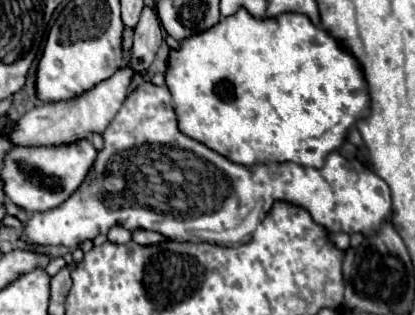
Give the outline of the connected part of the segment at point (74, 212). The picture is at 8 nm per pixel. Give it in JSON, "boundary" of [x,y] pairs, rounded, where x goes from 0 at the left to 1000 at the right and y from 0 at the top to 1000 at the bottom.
{"boundary":[[[364,260],[335,267],[306,305],[272,387],[258,400],[248,444],[253,470],[234,489],[234,508],[214,540],[205,578],[176,610],[176,622],[157,648],[113,667],[108,679],[84,673],[51,730],[55,762],[99,781],[152,775],[181,787],[200,762],[224,762],[234,743],[258,743],[272,717],[296,717],[316,737],[335,724],[369,730],[427,768],[504,768],[533,781],[518,749],[581,711],[619,641],[643,641],[643,673],[658,660],[663,641],[720,654],[740,667],[754,705],[778,717],[788,743],[870,737],[875,749],[899,749],[899,737],[908,737],[908,724],[918,724],[928,698],[947,705],[937,590],[880,514],[865,514],[860,502],[831,502],[817,483],[802,483],[773,540],[730,533],[696,514],[614,527],[561,521],[542,495],[504,476],[494,457],[436,425],[427,406],[407,286],[398,273],[369,273]]]}

